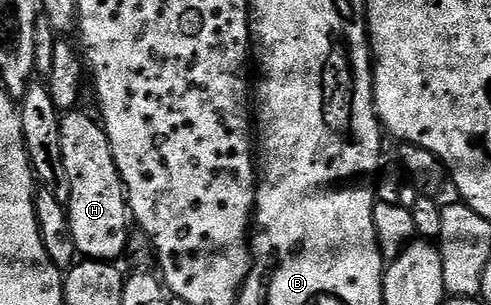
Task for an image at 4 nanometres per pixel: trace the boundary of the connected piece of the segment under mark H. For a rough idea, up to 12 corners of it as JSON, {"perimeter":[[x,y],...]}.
{"perimeter":[[60,120],[77,255],[128,248],[128,200],[103,125]]}

